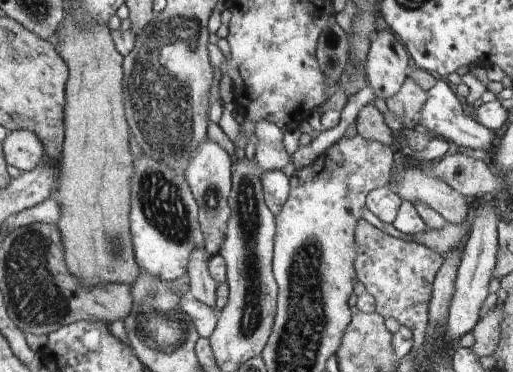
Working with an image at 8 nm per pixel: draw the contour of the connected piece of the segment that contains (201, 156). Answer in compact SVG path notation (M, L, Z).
M204 140L195 152L192 164L188 168L189 188L199 205L199 221L201 232L204 233L204 248L212 256L220 252L227 236L229 214L229 190L231 190L231 158L223 148L209 140Z

